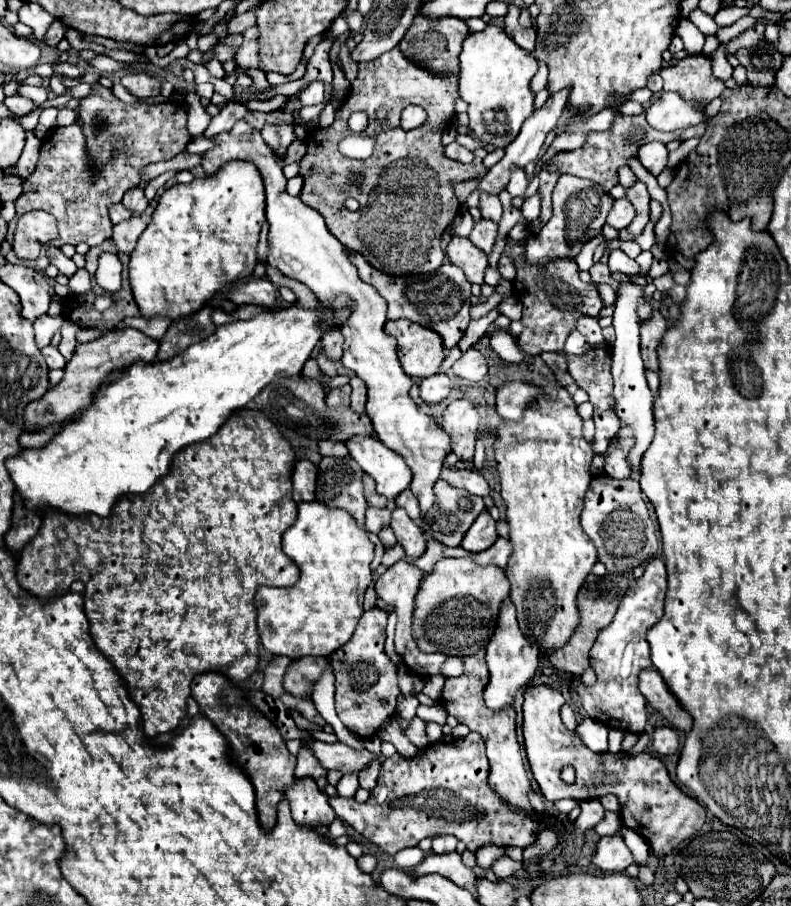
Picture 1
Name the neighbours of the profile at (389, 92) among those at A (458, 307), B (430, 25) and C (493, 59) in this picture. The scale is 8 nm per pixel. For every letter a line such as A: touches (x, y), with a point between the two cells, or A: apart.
A: touches (391, 274)
B: touches (422, 65)
C: touches (457, 85)

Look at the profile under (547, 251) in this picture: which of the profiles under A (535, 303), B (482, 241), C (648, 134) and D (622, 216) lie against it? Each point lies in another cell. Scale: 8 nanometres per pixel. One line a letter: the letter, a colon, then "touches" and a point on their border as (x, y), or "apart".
A: touches (546, 261)
B: apart
C: touches (585, 178)
D: touches (608, 211)

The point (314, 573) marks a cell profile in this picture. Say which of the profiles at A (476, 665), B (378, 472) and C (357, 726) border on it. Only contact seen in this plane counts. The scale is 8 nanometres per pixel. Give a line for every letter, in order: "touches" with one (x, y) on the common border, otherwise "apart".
A: apart
B: apart
C: touches (350, 637)

